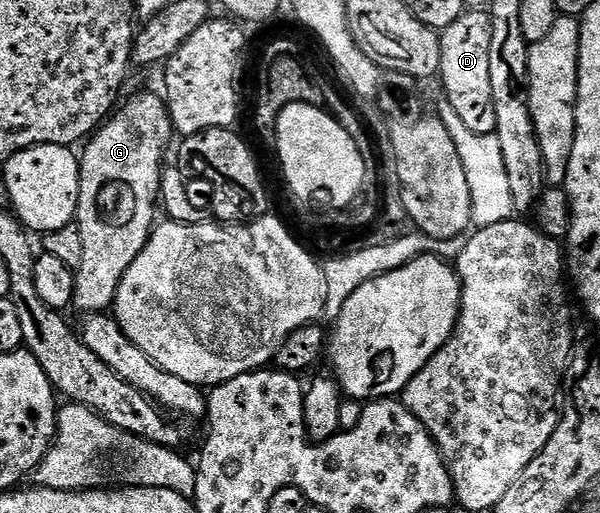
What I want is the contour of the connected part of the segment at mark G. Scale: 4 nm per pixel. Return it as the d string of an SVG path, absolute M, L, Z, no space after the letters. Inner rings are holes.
M159 94L156 95L136 95L128 100L125 98L83 144L84 155L82 151L79 156L80 188L74 222L82 233L82 262L74 268L76 280L72 307L80 310L81 316L84 317L107 312L115 304L118 285L126 269L134 265L138 253L142 253L142 249L148 244L154 224L157 222L160 177L162 164L165 162L164 150L168 147L168 138L173 138L174 132L172 119L168 115L168 104ZM120 190L128 191L132 199L122 200L117 205L116 211L104 211L104 191Z

